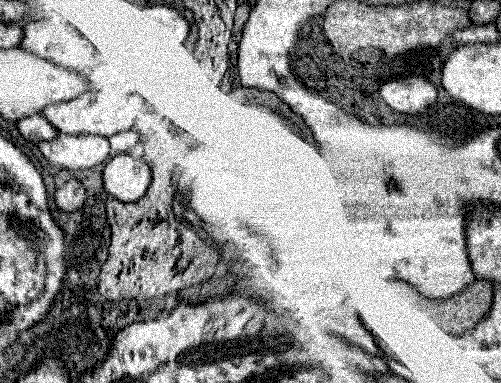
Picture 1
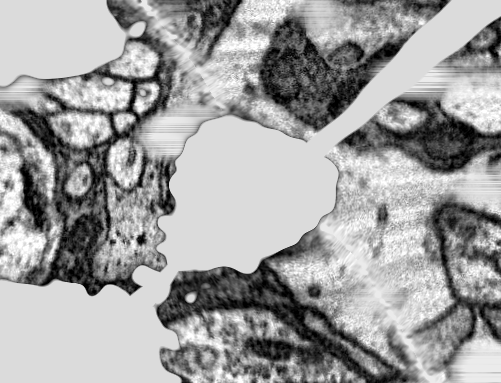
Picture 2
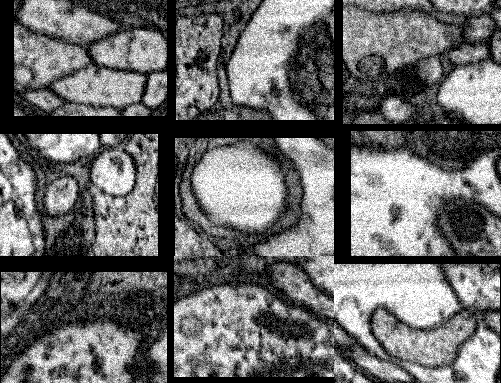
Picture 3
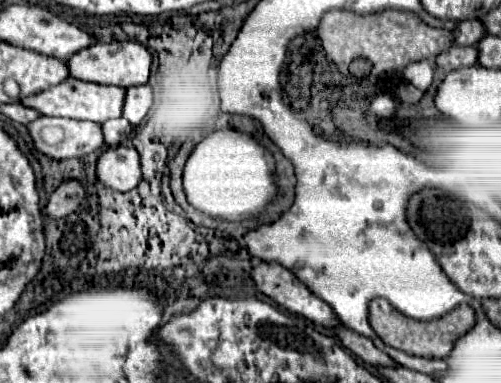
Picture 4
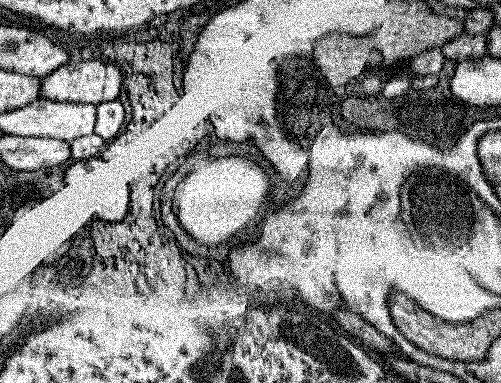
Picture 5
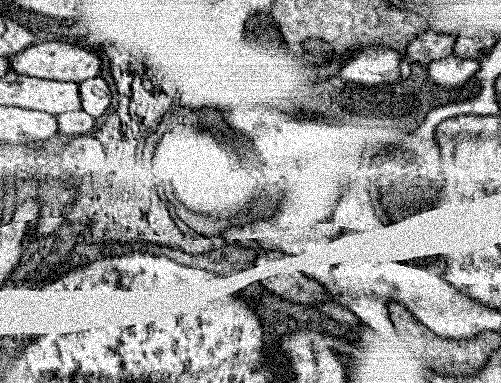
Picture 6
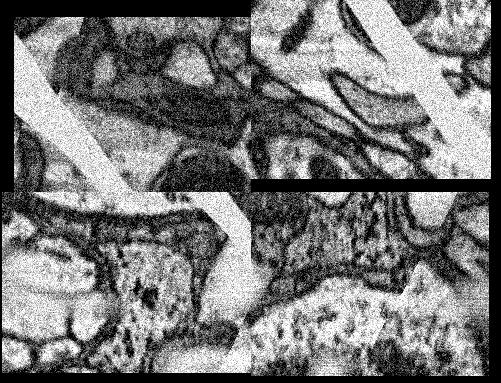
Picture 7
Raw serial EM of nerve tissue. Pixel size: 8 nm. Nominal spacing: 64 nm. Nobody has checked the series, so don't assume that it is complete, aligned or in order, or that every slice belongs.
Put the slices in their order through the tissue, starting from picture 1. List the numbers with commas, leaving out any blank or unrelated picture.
1, 2, 3, 4, 5, 6, 7

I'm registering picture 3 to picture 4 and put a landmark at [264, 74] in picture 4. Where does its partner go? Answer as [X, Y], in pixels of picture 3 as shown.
[272, 65]

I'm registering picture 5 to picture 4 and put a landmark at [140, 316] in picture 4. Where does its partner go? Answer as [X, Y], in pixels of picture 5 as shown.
[164, 352]

